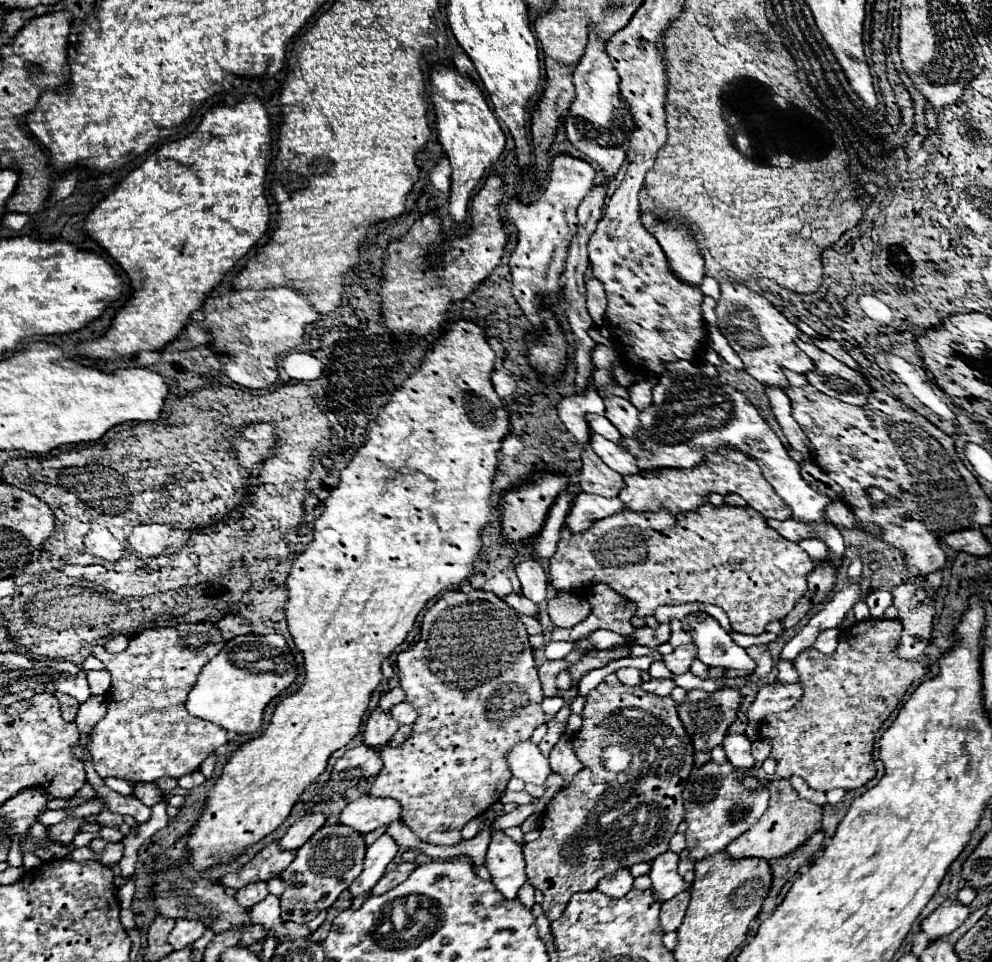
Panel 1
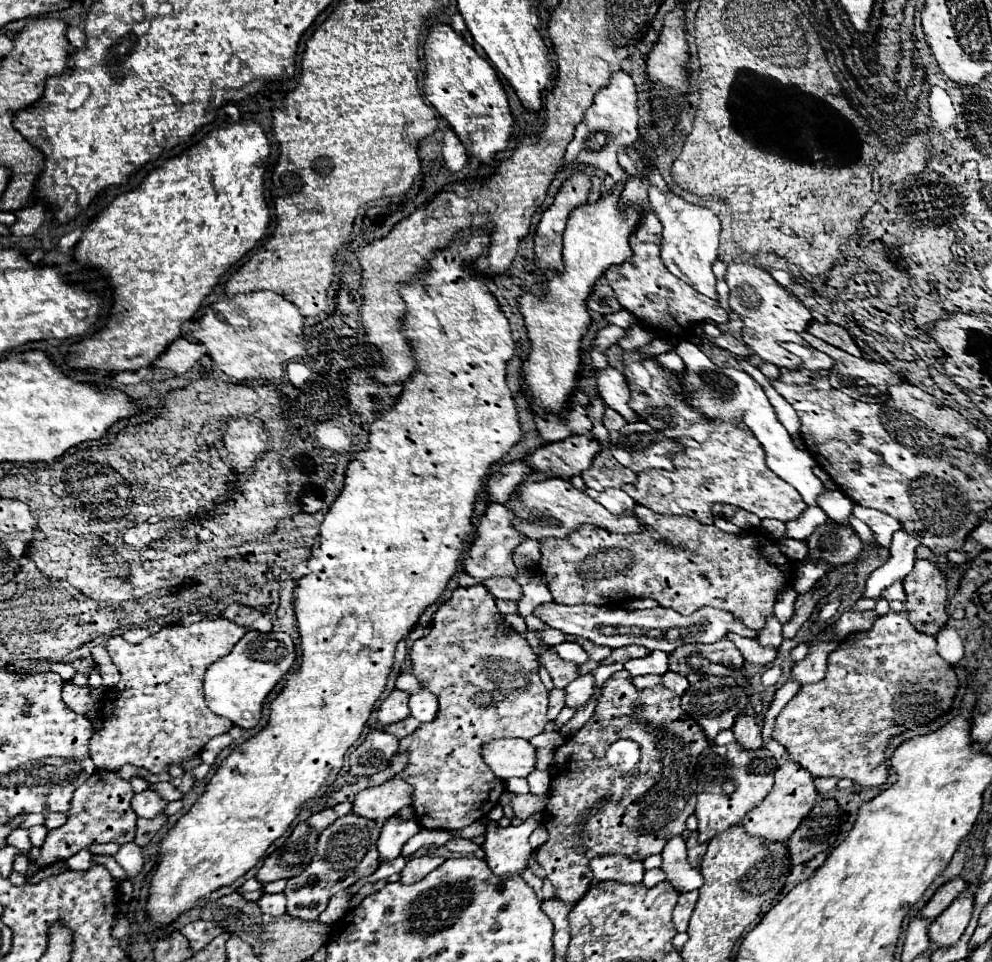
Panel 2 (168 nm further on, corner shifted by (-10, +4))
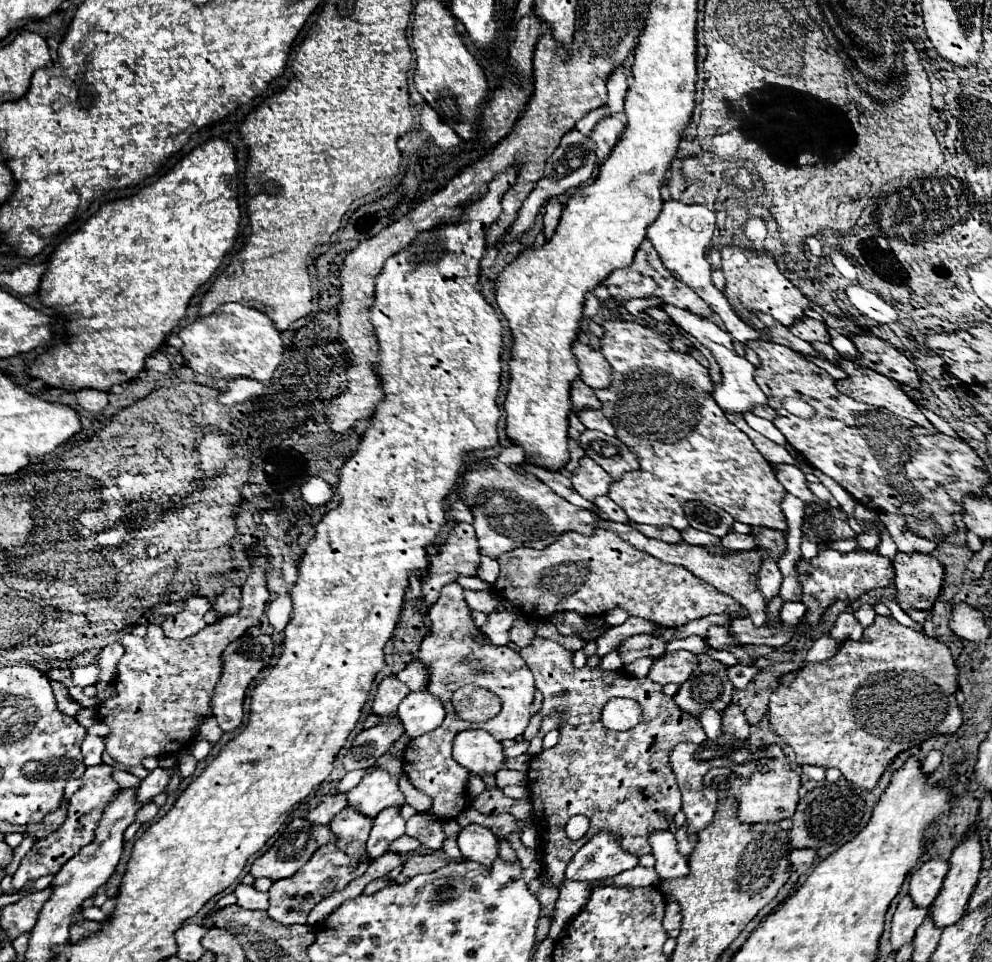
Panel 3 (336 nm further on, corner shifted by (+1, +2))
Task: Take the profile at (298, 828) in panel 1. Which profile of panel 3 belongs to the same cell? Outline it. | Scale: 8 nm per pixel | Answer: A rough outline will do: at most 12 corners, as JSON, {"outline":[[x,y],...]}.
{"outline":[[344,794],[330,796],[314,808],[306,820],[312,824],[330,824],[344,810]]}

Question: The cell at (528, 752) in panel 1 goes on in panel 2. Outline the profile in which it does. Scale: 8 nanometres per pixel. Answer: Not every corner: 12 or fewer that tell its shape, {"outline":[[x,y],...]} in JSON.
{"outline":[[495,738],[481,756],[499,780],[533,772],[527,740]]}

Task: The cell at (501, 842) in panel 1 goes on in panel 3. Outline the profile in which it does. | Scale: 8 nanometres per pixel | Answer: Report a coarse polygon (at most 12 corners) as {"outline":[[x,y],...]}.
{"outline":[[480,824],[458,836],[462,858],[490,868],[500,836]]}

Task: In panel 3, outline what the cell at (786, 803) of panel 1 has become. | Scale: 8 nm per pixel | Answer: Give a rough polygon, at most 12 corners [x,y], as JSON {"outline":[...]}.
{"outline":[[780,746],[762,752],[750,782],[732,776],[736,798],[746,824],[792,818],[800,776]]}

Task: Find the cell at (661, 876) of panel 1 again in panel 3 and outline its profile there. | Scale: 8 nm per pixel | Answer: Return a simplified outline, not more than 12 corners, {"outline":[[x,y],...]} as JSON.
{"outline":[[668,830],[654,832],[650,846],[660,880],[688,876],[688,858]]}

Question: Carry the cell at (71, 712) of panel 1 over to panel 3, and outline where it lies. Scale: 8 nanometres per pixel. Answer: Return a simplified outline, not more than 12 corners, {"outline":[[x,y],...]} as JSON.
{"outline":[[52,682],[56,706],[66,716],[76,716],[82,704],[64,684]]}

